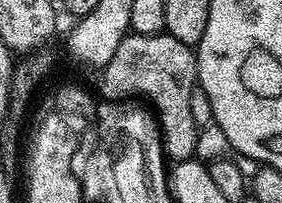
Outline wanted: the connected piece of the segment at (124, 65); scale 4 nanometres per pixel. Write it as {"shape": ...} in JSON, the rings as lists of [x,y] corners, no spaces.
{"shape":[[[165,31],[157,32],[156,34],[140,34],[139,32],[130,32],[127,34],[122,41],[120,46],[116,46],[116,54],[112,54],[112,62],[108,62],[106,67],[101,69],[100,76],[102,76],[102,81],[99,82],[98,88],[102,91],[101,99],[106,102],[126,102],[131,98],[130,96],[143,96],[146,100],[151,100],[154,103],[153,111],[156,113],[157,123],[162,124],[162,136],[160,135],[160,147],[164,153],[165,159],[170,162],[177,162],[180,160],[191,159],[195,155],[197,150],[197,140],[200,131],[200,124],[194,121],[194,92],[196,96],[196,85],[198,84],[198,57],[196,55],[195,49],[189,44],[184,42],[176,42],[176,38],[167,36]]]}

